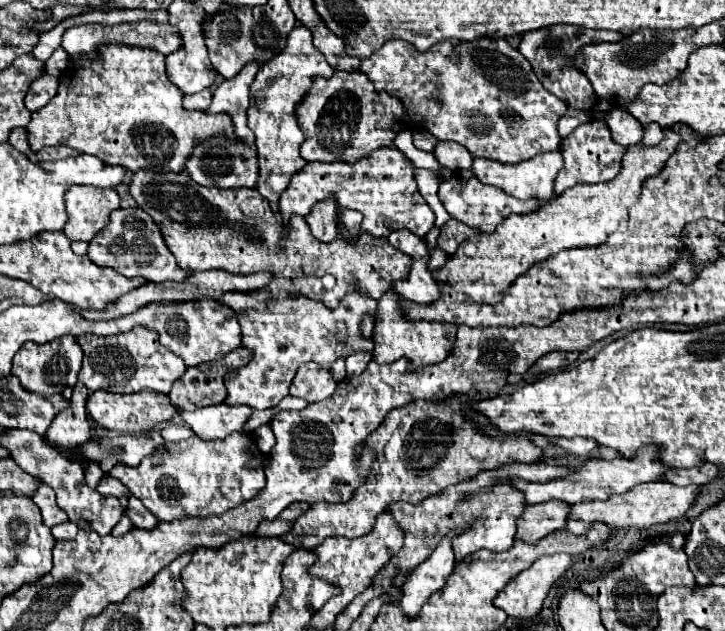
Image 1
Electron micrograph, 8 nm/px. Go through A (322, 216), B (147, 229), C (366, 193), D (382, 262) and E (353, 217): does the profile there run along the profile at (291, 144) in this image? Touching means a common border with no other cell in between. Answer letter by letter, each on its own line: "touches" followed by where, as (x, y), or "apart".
A: apart
B: apart
C: touches (288, 185)
D: touches (266, 200)
E: apart

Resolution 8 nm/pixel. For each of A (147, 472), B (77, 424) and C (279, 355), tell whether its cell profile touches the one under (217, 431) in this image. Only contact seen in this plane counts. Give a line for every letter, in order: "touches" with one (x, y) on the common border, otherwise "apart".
A: touches (218, 438)
B: apart
C: touches (237, 405)

